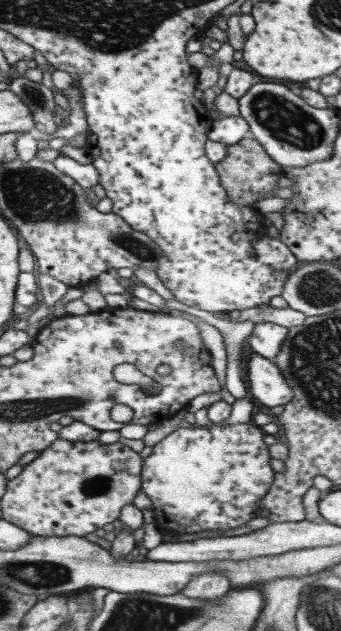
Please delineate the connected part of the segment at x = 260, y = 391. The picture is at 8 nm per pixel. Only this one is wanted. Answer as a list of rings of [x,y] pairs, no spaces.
[[[253,352],[248,362],[248,382],[250,382],[250,394],[254,397],[254,400],[264,406],[282,406],[282,404],[288,404],[292,398],[294,398],[294,391],[292,387],[288,385],[288,381],[282,376],[282,371],[268,358],[260,356]]]

